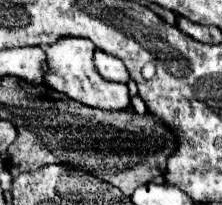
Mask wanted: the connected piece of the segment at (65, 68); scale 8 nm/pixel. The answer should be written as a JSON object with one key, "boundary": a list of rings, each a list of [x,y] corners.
{"boundary":[[[62,37],[60,41],[46,47],[48,55],[48,73],[44,75],[44,83],[60,93],[66,93],[68,97],[100,109],[126,109],[130,105],[130,93],[126,83],[104,81],[92,63],[94,53],[92,41],[84,37]]]}

